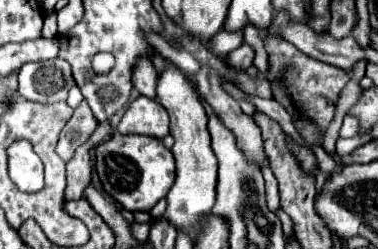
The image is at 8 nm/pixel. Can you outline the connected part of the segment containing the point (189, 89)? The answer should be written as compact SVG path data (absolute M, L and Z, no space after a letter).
M167 63L157 75L157 101L171 117L171 135L175 139L171 153L177 161L177 179L167 195L169 205L165 217L175 227L185 227L195 233L199 229L199 217L209 213L215 203L217 185L217 157L213 155L207 131L207 111L197 95L195 85L181 73L175 63Z

